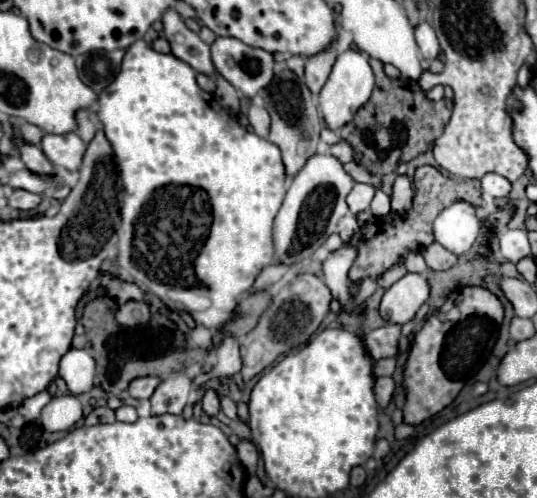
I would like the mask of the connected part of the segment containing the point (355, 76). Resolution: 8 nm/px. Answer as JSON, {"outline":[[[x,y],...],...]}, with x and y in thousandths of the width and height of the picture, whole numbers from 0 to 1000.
{"outline":[[[648,98],[648,102],[633,106],[607,171],[596,183],[596,219],[600,219],[603,247],[611,247],[611,255],[618,263],[644,251],[655,239],[655,231],[685,203],[693,175],[696,175],[696,147],[685,127],[685,110],[678,110],[667,98]]]}

